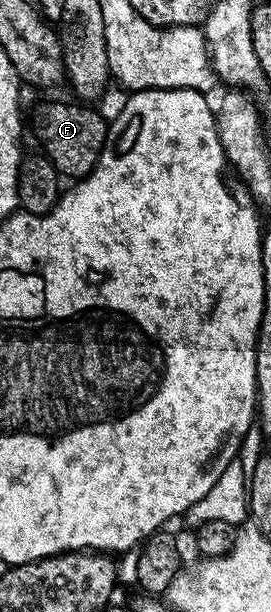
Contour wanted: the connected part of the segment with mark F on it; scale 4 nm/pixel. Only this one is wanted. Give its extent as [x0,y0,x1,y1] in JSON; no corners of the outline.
[34,101,107,183]

